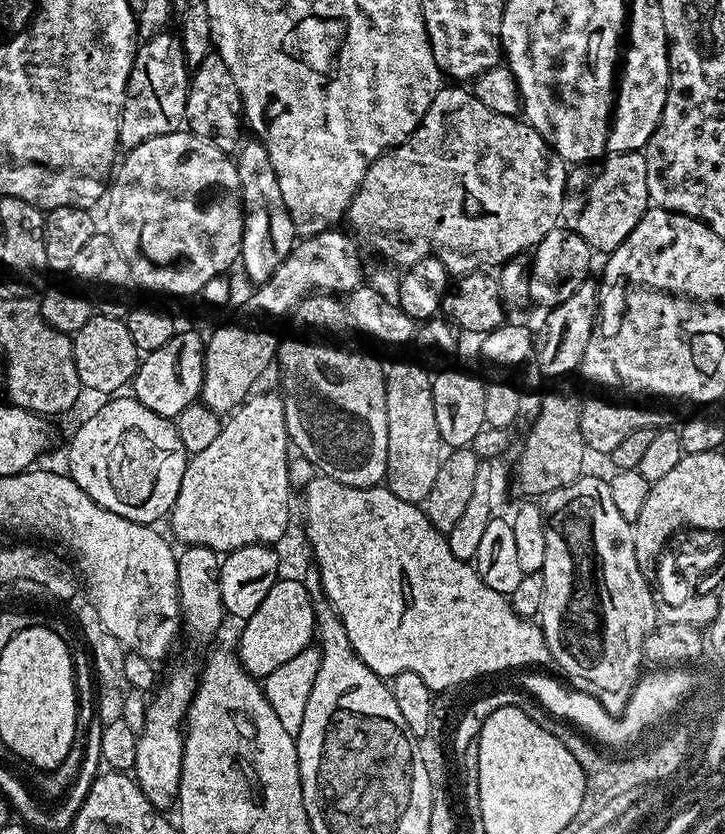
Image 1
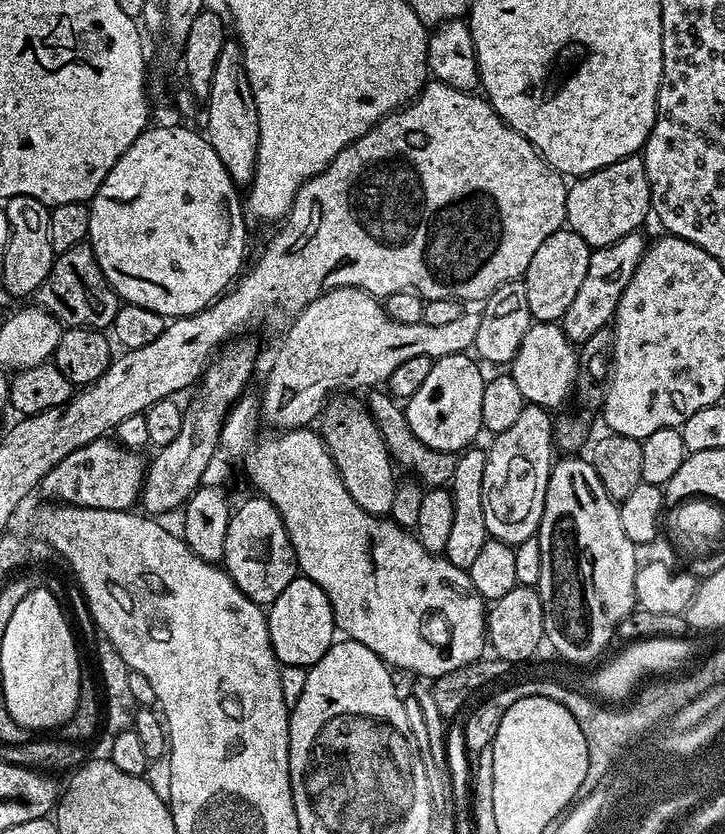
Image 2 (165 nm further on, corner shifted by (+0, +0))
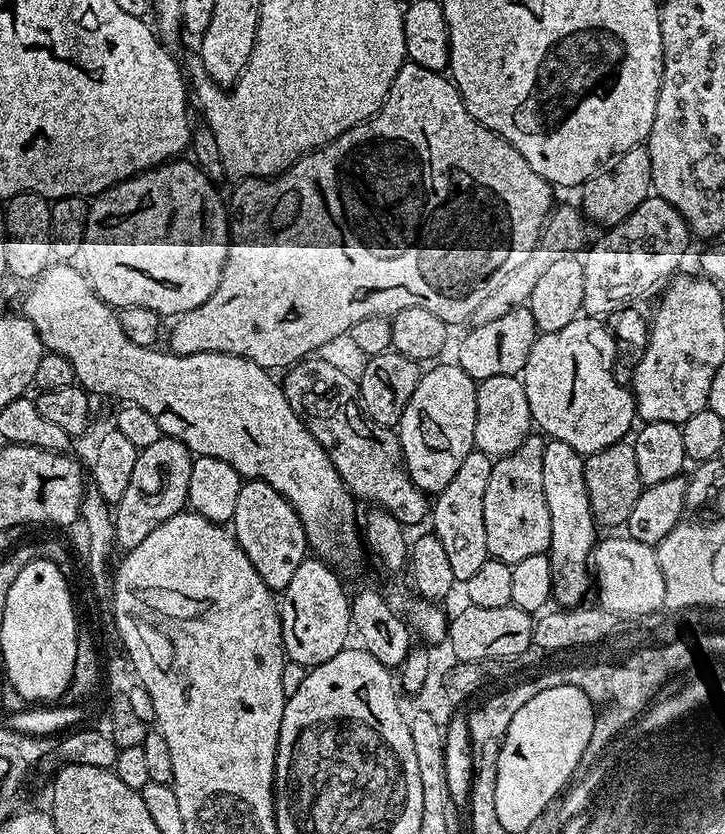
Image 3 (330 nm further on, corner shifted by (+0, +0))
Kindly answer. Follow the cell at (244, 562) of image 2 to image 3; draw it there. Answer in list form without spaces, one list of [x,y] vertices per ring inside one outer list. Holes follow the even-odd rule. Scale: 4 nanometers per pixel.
[[[244,480],[241,483],[230,528],[246,558],[250,558],[250,566],[258,570],[258,578],[266,582],[269,590],[290,586],[290,578],[294,578],[298,566],[302,566],[310,552],[304,527],[294,506],[290,506],[290,502],[286,502],[272,484],[261,480]]]

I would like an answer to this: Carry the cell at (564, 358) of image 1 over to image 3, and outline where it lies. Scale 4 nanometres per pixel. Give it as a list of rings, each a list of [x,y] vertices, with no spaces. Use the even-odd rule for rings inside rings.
[[[650,194],[620,224],[613,224],[601,240],[596,240],[582,256],[582,306],[583,315],[607,318],[613,312],[625,311],[639,296],[644,296],[655,284],[663,285],[669,278],[681,271],[680,263],[688,252],[690,233],[688,223],[661,196]]]

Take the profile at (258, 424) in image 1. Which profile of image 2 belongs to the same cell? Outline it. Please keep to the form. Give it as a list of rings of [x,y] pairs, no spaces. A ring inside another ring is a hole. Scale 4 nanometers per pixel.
[[[335,288],[323,292],[298,313],[283,333],[284,341],[272,360],[272,369],[269,370],[268,381],[264,384],[264,398],[262,396],[258,402],[263,423],[276,430],[311,425],[321,415],[329,397],[339,393],[336,392],[339,388],[372,390],[387,382],[390,374],[394,374],[394,370],[398,370],[398,366],[402,366],[402,362],[409,358],[439,358],[459,352],[467,353],[476,343],[479,325],[480,312],[476,310],[461,310],[458,318],[453,318],[446,326],[430,326],[423,322],[394,322],[394,318],[386,314],[383,303],[360,288]]]

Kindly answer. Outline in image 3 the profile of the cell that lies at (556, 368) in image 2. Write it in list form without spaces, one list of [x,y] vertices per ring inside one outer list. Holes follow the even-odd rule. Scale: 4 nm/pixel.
[[[581,314],[574,322],[570,322],[570,326],[562,326],[562,330],[537,335],[522,373],[526,402],[530,402],[533,425],[545,437],[566,442],[566,446],[584,456],[594,454],[598,450],[606,450],[606,446],[611,444],[621,443],[627,437],[624,435],[633,431],[638,417],[635,396],[615,380],[613,369],[616,367],[617,355],[617,337],[603,319],[595,316]]]

